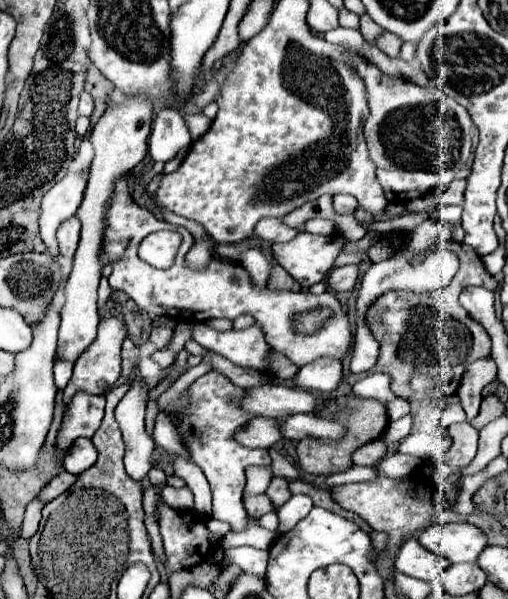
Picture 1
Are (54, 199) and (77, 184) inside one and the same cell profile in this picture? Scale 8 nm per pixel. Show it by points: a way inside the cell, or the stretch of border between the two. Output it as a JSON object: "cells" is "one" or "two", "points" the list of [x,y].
{"cells":"one","points":[[65,193]]}

